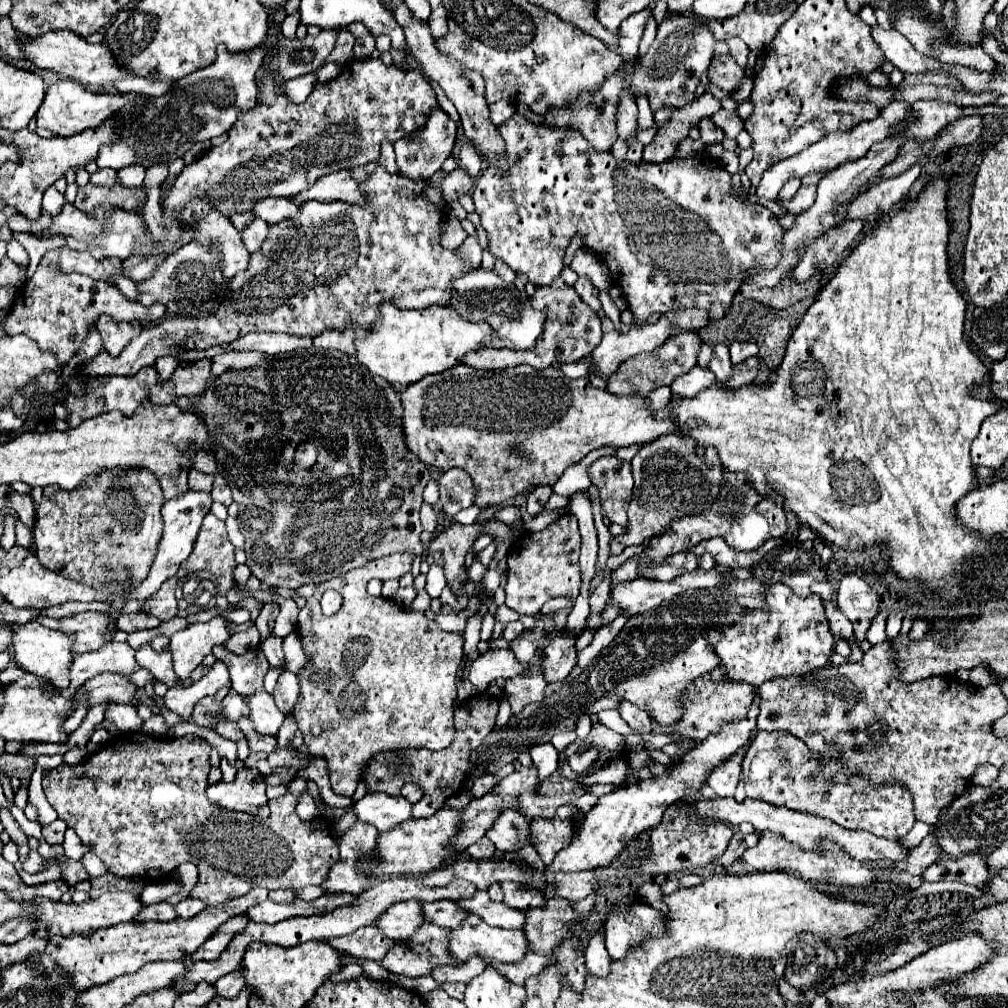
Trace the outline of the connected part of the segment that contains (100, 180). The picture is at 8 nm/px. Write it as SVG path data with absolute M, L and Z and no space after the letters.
M97 169L95 173L91 173L91 183L115 187L115 185L119 185L119 179L117 179L117 173L113 169Z

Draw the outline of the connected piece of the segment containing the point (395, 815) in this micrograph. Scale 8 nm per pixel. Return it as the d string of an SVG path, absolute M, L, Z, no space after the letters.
M385 793L365 795L353 805L355 817L379 831L387 831L397 823L411 819L411 803L403 797L389 797Z

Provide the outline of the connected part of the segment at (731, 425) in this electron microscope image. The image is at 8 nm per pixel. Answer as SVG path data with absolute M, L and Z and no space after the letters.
M937 177L937 179L931 181L927 187L923 187L923 191L913 199L913 203L909 203L905 209L899 209L899 211L891 213L891 215L889 215L889 221L883 219L883 213L875 219L873 231L869 231L869 233L865 235L865 239L851 251L851 255L839 265L835 277L821 289L821 293L817 295L815 303L813 303L813 305L807 309L807 313L801 317L801 323L797 325L795 333L793 333L791 339L789 339L787 353L785 353L785 357L783 357L781 369L777 371L773 383L767 383L767 385L749 385L749 387L741 387L741 389L735 389L735 391L719 389L719 387L715 387L715 385L713 385L713 387L707 387L707 389L703 389L699 395L695 395L693 399L675 399L675 401L673 401L673 417L675 417L677 425L679 425L679 431L681 431L683 435L687 435L687 437L691 437L691 439L697 441L697 455L699 455L701 459L703 459L703 451L705 451L707 447L715 447L715 449L719 451L719 459L721 459L721 465L723 465L723 467L727 467L727 469L731 469L731 471L743 471L743 473L747 473L747 477L751 479L751 485L753 485L761 495L765 495L769 489L775 489L775 491L783 497L783 505L787 504L789 509L799 517L799 521L803 521L803 523L807 523L811 529L815 529L821 537L827 539L827 543L833 543L833 545L843 547L843 549L847 549L847 551L857 551L857 549L863 549L863 547L875 547L875 545L877 545L883 553L887 553L887 563L893 567L893 571L895 571L897 577L901 577L901 579L919 579L919 581L927 581L927 583L931 583L933 587L939 589L939 593L941 593L943 599L947 599L949 603L953 603L953 601L957 601L957 599L963 595L961 589L959 589L959 581L961 581L961 575L963 575L963 573L967 573L967 575L971 573L971 571L969 571L969 559L971 559L973 555L981 555L979 549L991 547L989 539L965 531L965 529L959 525L959 521L957 521L953 509L955 509L955 503L957 503L965 493L969 493L971 489L975 489L975 481L977 481L977 479L975 479L975 469L973 469L971 459L969 459L971 441L979 435L979 427L981 427L983 417L989 417L991 413L999 411L1003 403L1001 403L1001 401L979 401L979 399L973 399L971 393L969 393L969 387L971 387L971 385L989 383L989 371L987 371L985 365L979 361L979 357L969 349L969 343L963 339L963 325L965 325L967 303L965 303L963 295L957 291L957 287L953 285L951 275L949 275L949 255L947 255L947 245L949 245L947 195L949 195L949 179L947 179L947 177Z

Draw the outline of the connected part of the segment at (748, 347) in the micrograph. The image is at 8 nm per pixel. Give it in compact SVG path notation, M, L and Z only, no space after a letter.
M733 343L731 347L729 347L729 353L731 353L731 361L733 363L741 363L741 361L745 361L747 357L753 357L753 355L757 355L757 345L755 343Z

